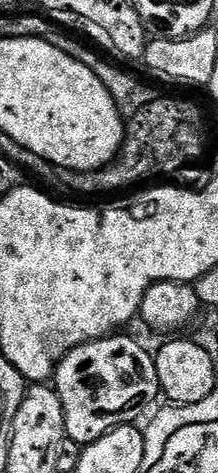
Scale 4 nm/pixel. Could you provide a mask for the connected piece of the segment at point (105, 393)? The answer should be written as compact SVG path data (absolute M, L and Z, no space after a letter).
M112 333L105 339L94 339L91 343L73 349L59 362L59 368L53 376L53 386L61 397L61 409L65 413L66 438L81 445L97 441L105 433L118 427L134 424L135 418L143 414L146 416L147 406L155 398L160 398L154 354L150 350L147 352L137 340L123 334L127 333Z

